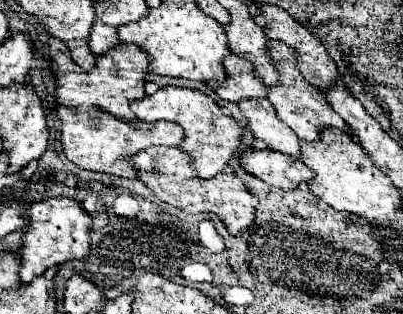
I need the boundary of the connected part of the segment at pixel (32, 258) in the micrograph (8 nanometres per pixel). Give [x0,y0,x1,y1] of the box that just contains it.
[18,198,90,286]

